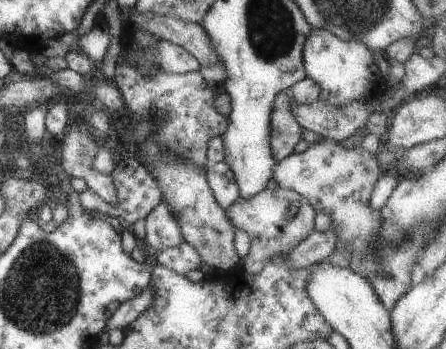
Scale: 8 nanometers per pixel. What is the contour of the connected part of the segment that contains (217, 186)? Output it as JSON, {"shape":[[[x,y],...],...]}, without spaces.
{"shape":[[[224,162],[209,163],[204,175],[213,200],[218,207],[221,207],[221,210],[227,209],[239,198],[238,186],[233,173]]]}

